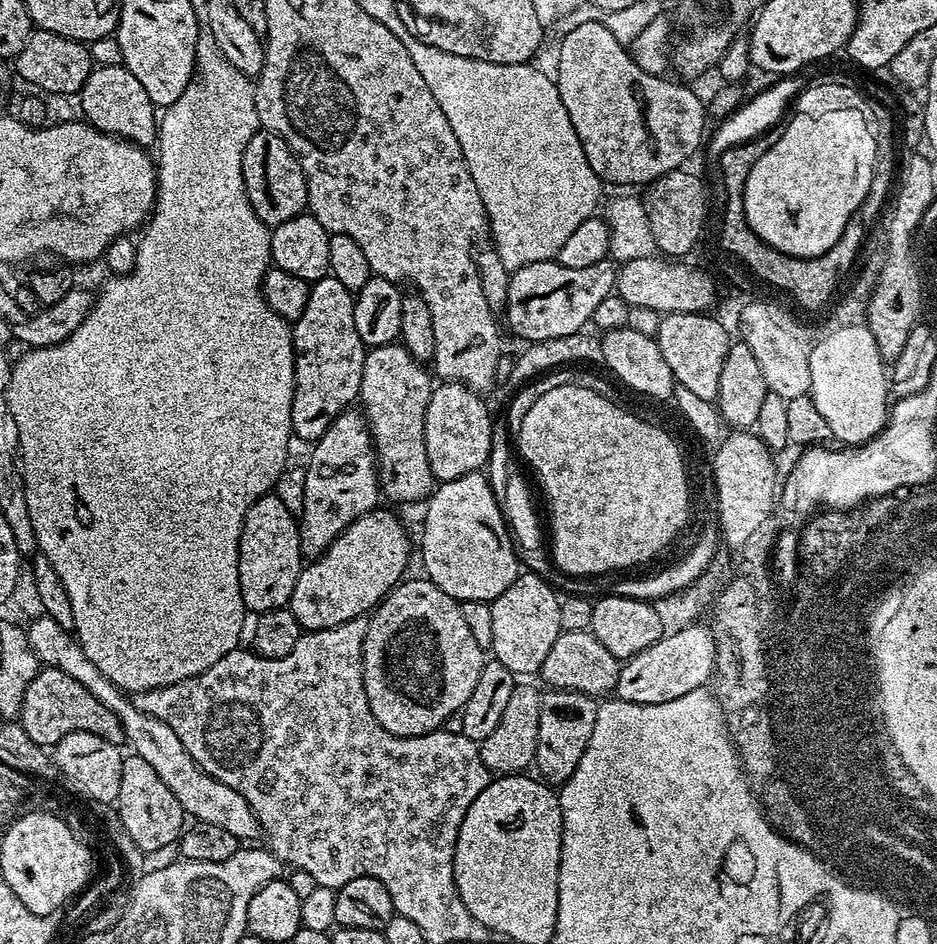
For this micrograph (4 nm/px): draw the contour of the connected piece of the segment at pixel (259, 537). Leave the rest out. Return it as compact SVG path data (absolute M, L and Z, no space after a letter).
M274 494L258 498L246 514L238 546L238 582L245 609L249 613L259 614L285 607L294 594L294 582L298 582L301 567L297 517L292 516L282 498Z

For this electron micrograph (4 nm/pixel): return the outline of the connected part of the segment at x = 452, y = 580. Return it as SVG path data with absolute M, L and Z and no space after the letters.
M483 471L471 472L470 474L462 474L462 478L454 478L453 480L445 480L435 485L434 491L427 497L426 505L428 509L424 512L424 533L420 536L420 544L418 540L418 556L424 559L424 568L427 579L433 580L435 584L446 594L450 594L456 600L486 600L494 601L498 598L498 594L502 594L502 590L506 590L506 586L510 586L516 580L518 575L518 567L516 568L516 552L514 541L510 535L510 529L505 521L502 511L501 501L492 493L492 488L488 485L488 480L484 477Z

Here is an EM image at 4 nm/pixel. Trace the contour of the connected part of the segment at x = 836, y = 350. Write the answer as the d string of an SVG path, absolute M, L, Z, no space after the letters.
M848 328L830 336L824 344L813 343L809 349L811 390L809 395L814 401L822 418L830 425L833 437L842 444L855 446L871 440L884 428L890 411L890 380L888 370L874 342L870 330Z

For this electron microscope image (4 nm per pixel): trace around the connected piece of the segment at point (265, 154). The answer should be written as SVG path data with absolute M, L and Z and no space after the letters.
M258 130L250 142L246 142L246 154L242 154L242 178L250 206L262 222L274 229L282 222L301 215L308 206L308 187L302 166L281 136Z

